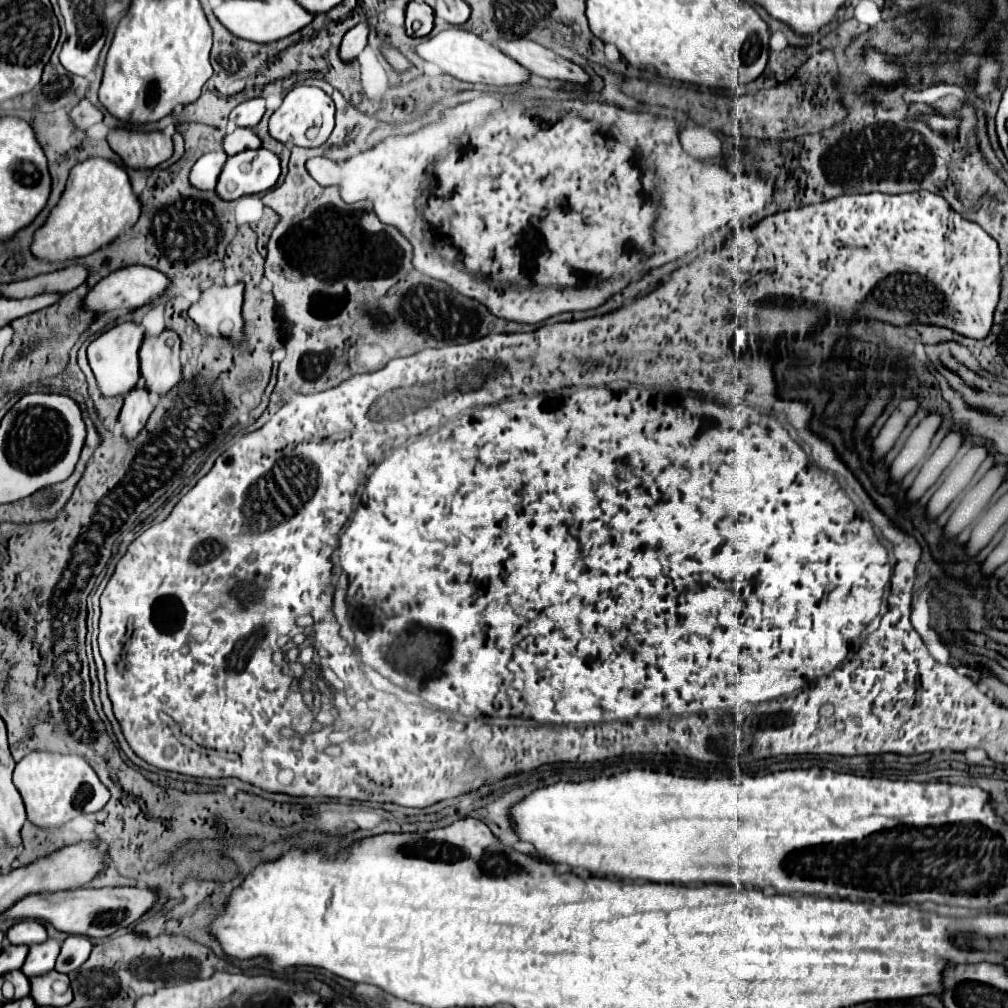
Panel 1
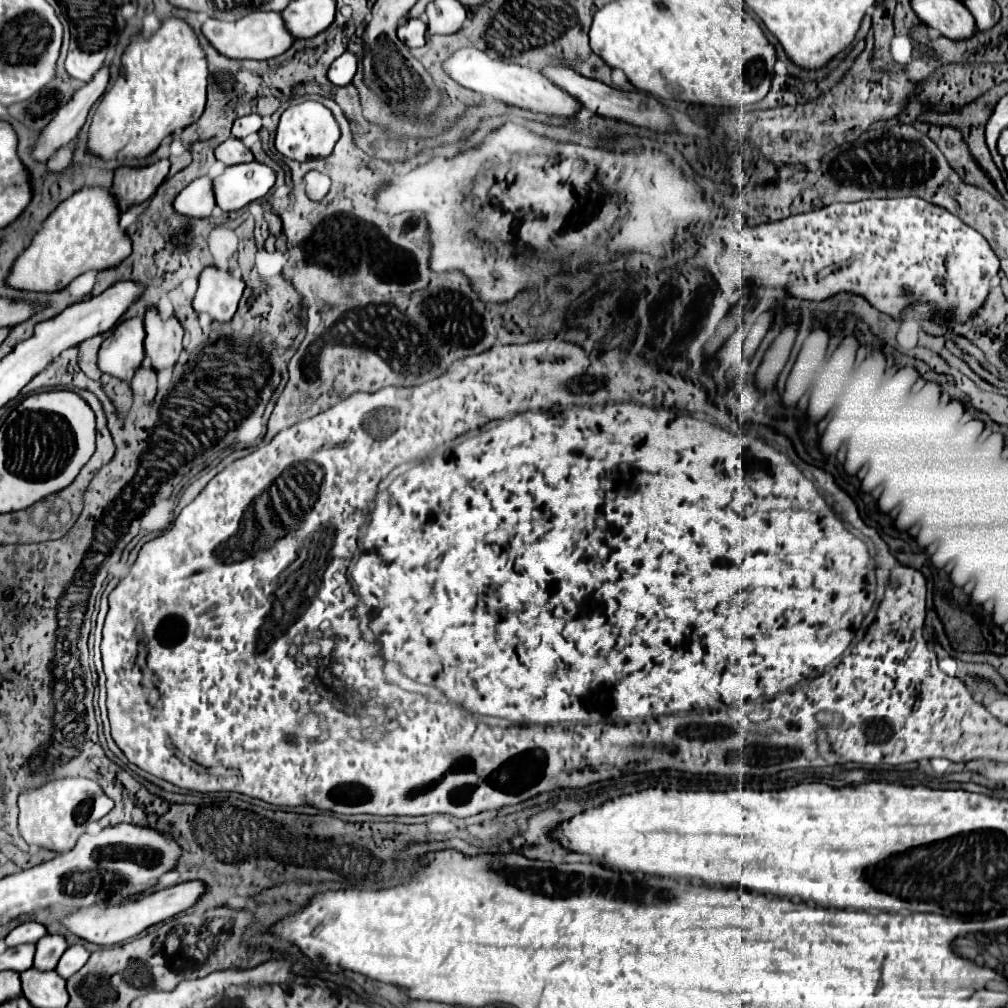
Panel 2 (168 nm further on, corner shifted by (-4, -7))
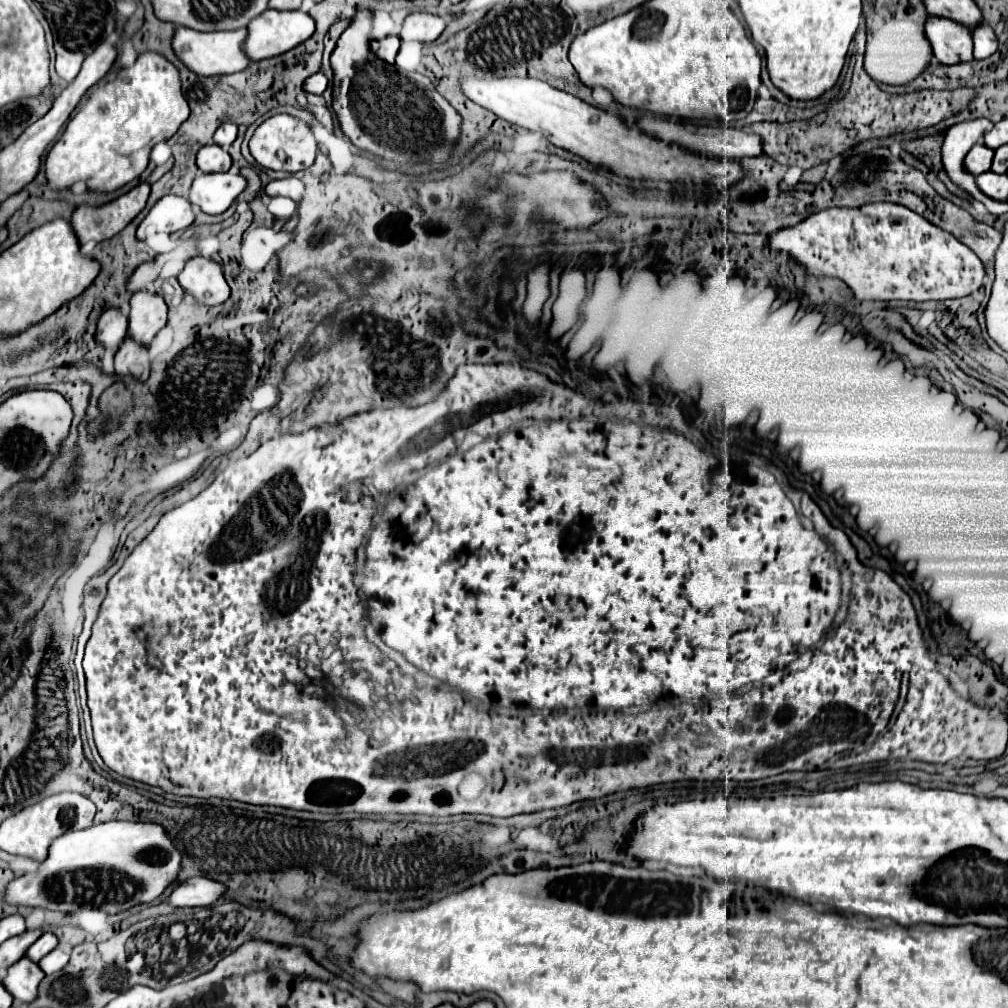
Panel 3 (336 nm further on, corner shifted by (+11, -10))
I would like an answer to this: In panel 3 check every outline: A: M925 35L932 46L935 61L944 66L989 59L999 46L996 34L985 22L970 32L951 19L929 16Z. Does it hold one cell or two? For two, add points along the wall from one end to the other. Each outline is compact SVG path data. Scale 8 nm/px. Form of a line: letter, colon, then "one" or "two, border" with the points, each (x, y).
A: two, border (971, 32), (972, 54), (975, 59)

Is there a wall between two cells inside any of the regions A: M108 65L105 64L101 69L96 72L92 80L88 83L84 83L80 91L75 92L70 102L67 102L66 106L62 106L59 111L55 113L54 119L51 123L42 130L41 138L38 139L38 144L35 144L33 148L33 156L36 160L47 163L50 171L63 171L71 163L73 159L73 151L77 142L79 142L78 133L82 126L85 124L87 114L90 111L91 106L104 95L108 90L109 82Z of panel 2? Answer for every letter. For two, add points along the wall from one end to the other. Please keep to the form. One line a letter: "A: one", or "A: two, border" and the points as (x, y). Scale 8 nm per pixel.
A: two, border (77, 137), (73, 137), (63, 143), (46, 161)

